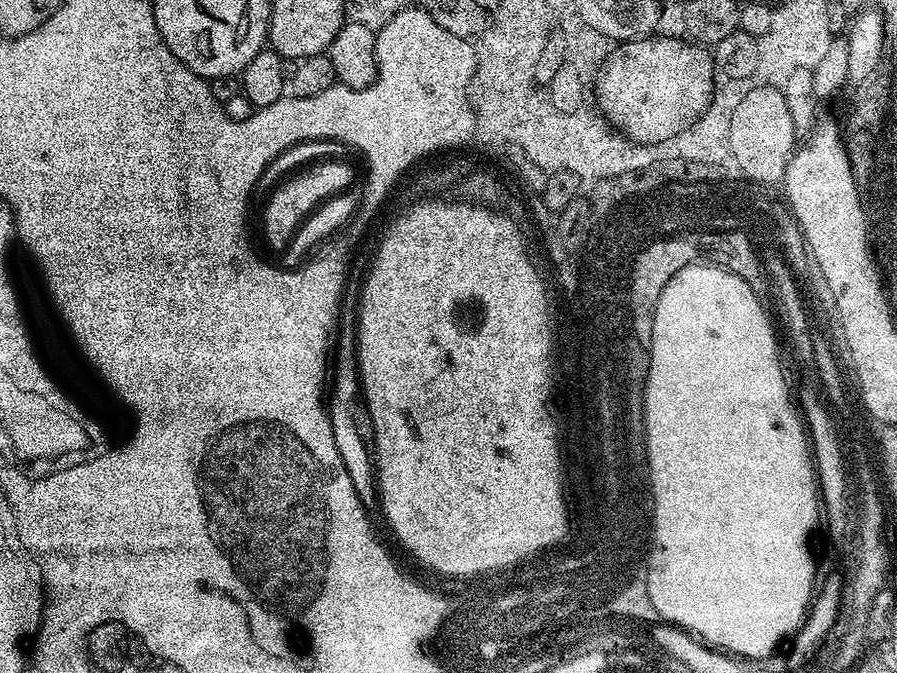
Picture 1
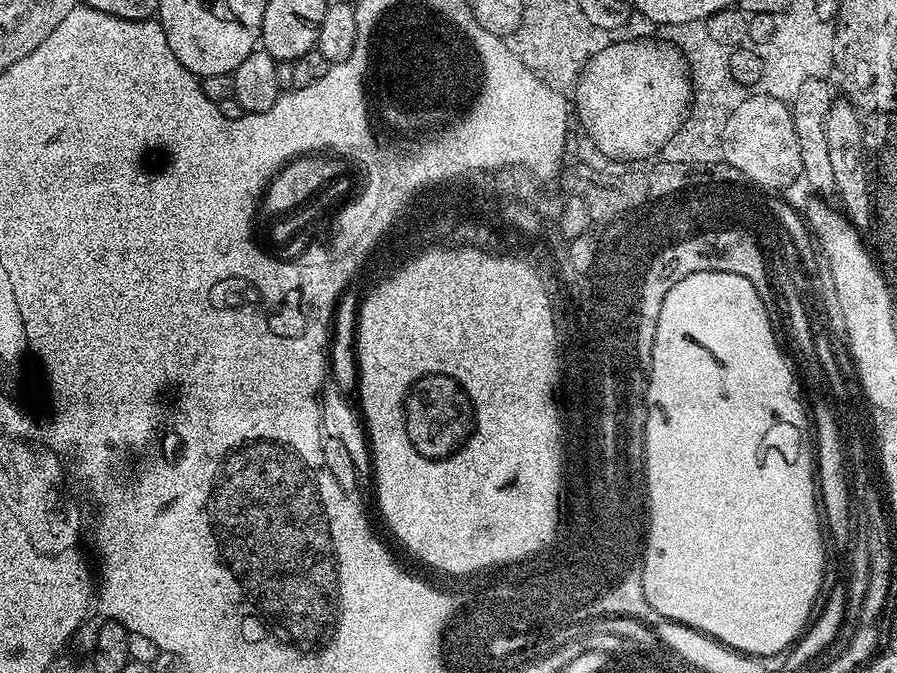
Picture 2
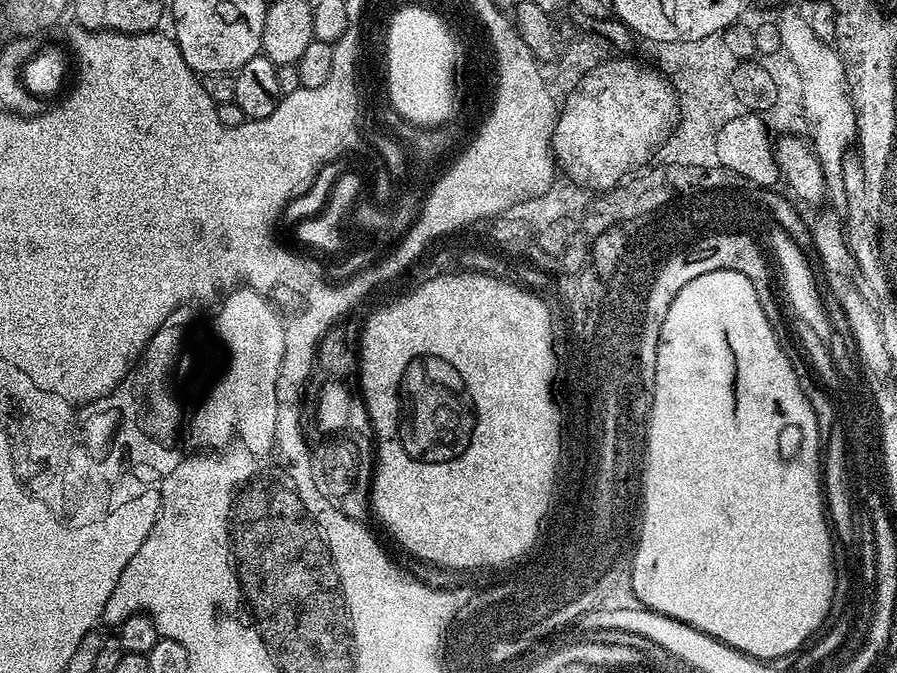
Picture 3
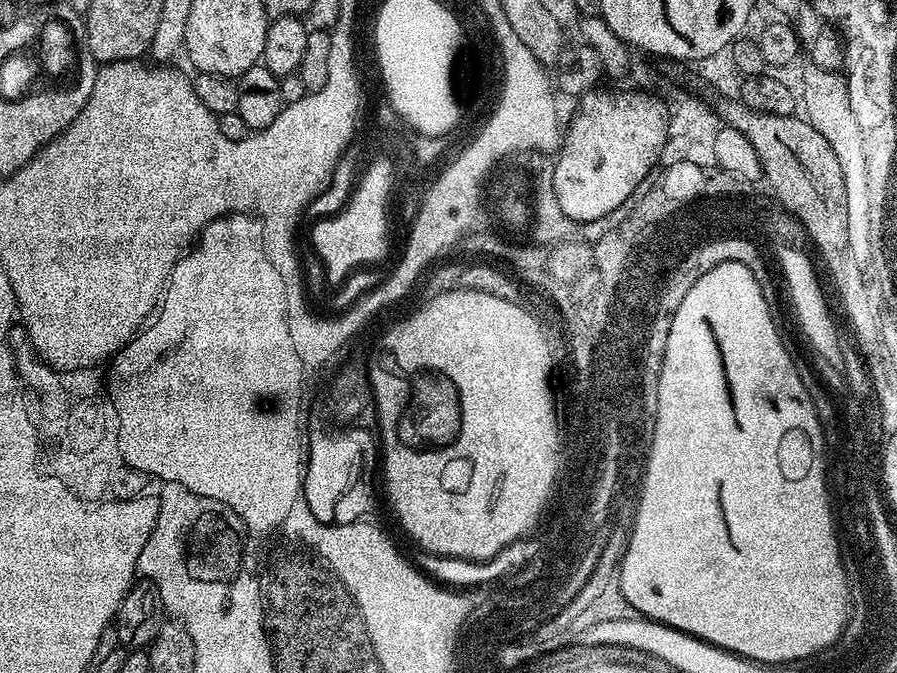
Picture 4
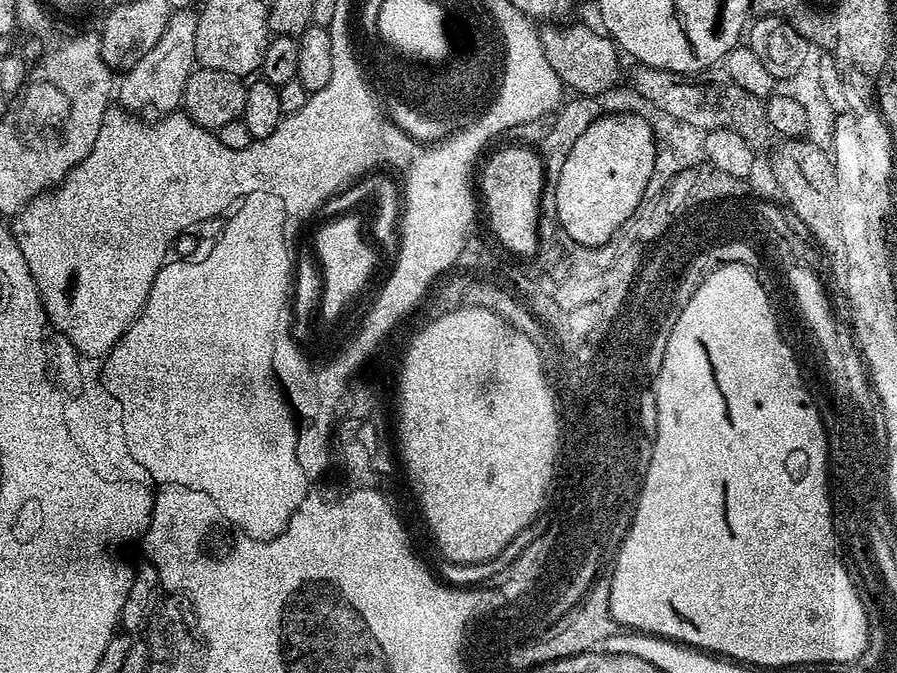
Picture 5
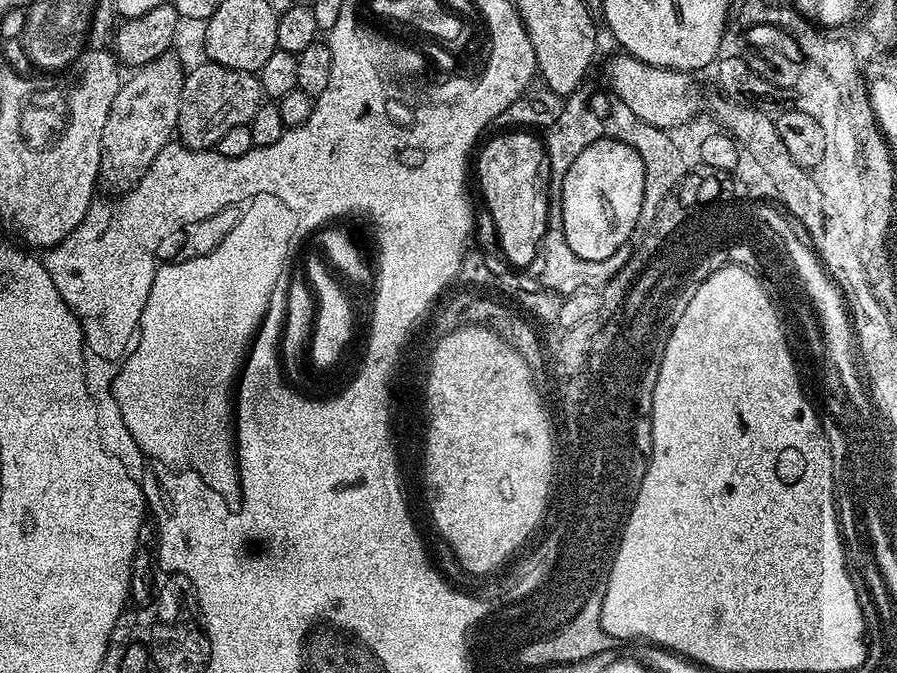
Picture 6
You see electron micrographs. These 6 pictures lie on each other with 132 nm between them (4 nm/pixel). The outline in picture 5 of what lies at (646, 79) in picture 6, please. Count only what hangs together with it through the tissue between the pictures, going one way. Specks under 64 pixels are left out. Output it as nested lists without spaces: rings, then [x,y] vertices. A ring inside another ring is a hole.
[[[575,22],[569,28],[564,26],[548,26],[540,32],[540,41],[544,47],[546,62],[557,72],[562,84],[573,93],[578,93],[583,87],[594,98],[603,91],[619,85],[621,53],[610,36],[602,37],[588,30],[581,22]]]

